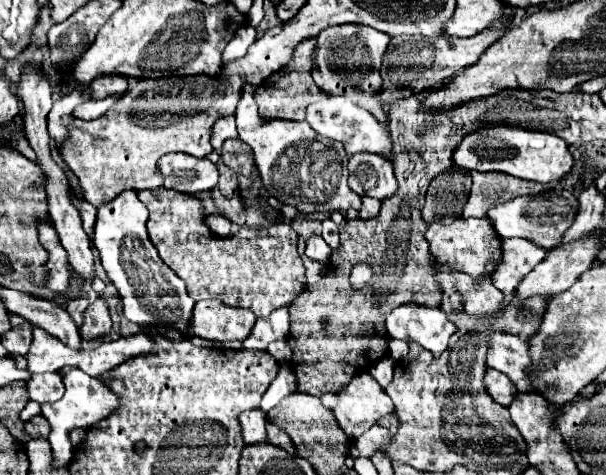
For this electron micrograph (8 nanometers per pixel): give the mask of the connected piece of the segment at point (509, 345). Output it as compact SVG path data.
M493 334L487 364L507 374L519 392L529 390L529 376L525 376L525 368L529 366L529 344L523 344L521 338L503 338Z

